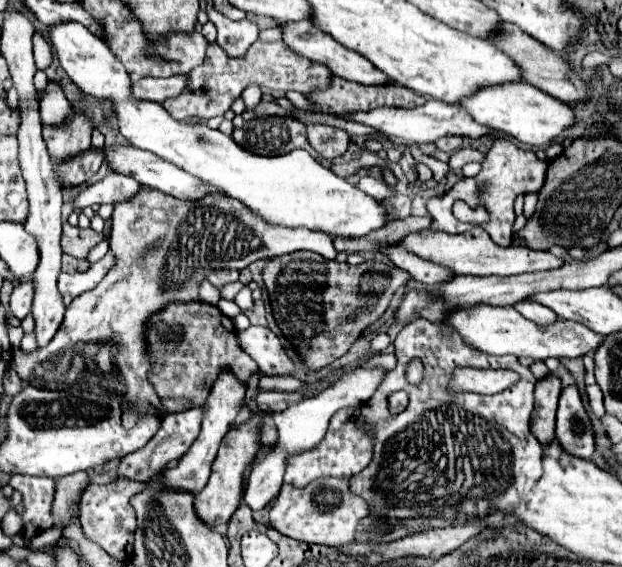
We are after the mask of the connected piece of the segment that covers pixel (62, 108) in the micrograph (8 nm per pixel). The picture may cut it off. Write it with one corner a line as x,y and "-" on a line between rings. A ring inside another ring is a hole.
50,79
46,87
46,97
40,101
40,115
42,115
44,125
58,123
62,115
70,115
70,105
68,105
68,99
64,97
60,81

